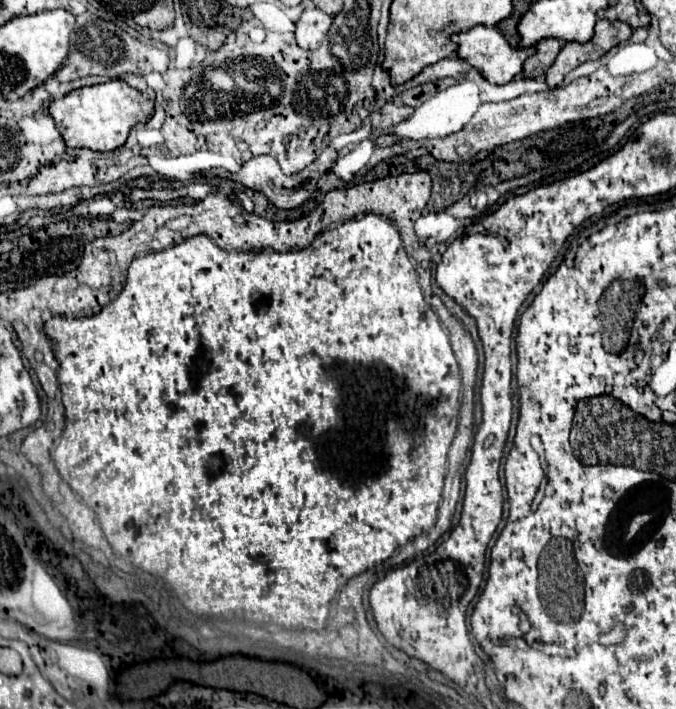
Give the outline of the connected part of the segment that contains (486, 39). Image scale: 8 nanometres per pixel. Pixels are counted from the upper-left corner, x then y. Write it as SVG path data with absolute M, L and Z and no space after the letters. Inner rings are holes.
M475 26L467 32L451 36L453 42L457 44L457 56L471 64L475 70L479 70L487 82L491 84L507 84L511 82L523 68L523 62L527 58L525 50L515 50L507 44L505 36L495 28L495 26Z

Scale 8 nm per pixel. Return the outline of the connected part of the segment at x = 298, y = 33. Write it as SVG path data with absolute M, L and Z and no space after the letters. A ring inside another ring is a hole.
M319 8L303 10L299 22L295 24L295 40L305 50L315 50L321 46L323 38L331 28L333 18Z

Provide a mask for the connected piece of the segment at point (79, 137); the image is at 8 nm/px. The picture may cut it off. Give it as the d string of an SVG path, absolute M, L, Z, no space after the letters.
M111 80L97 86L85 86L51 102L51 116L69 148L91 148L95 152L111 152L125 144L129 130L139 118L153 116L153 102L123 80Z

